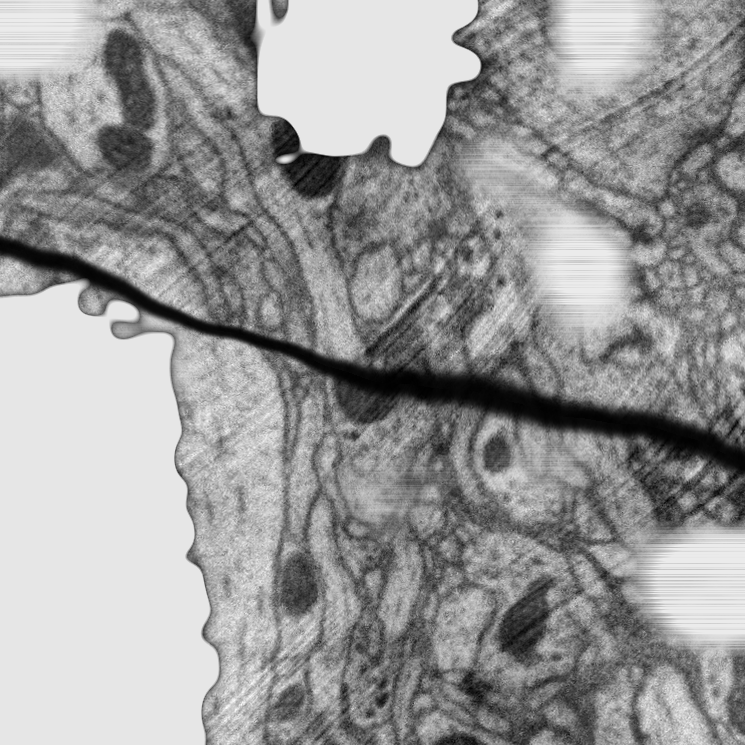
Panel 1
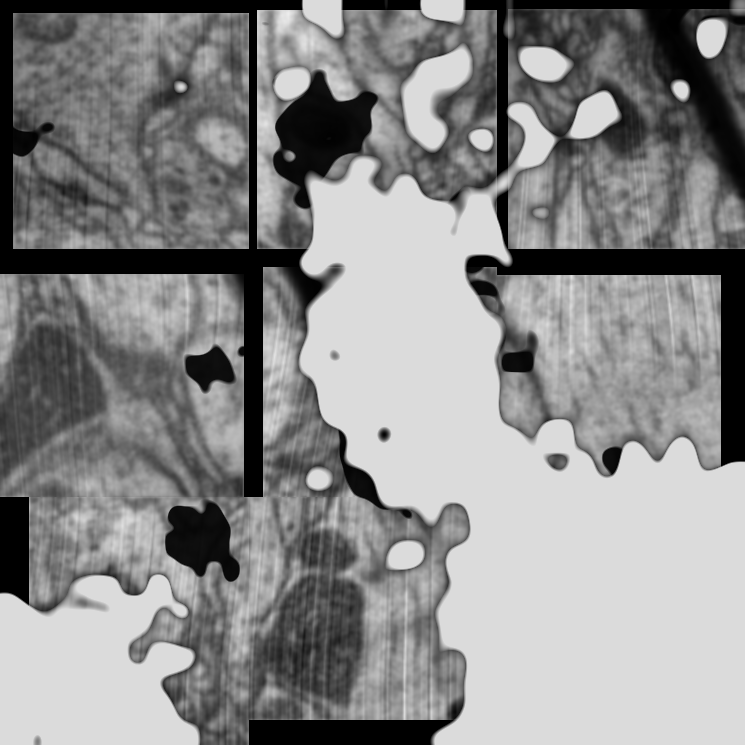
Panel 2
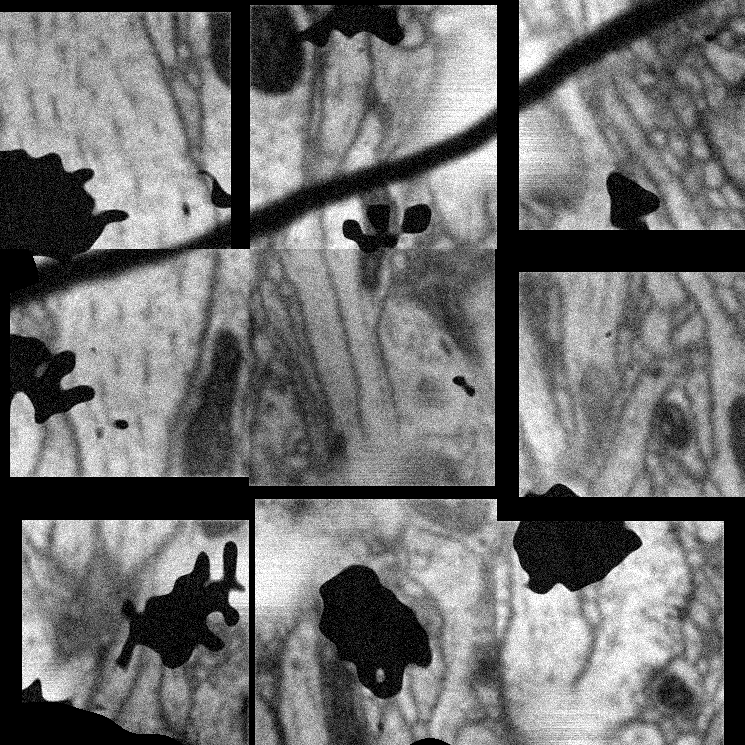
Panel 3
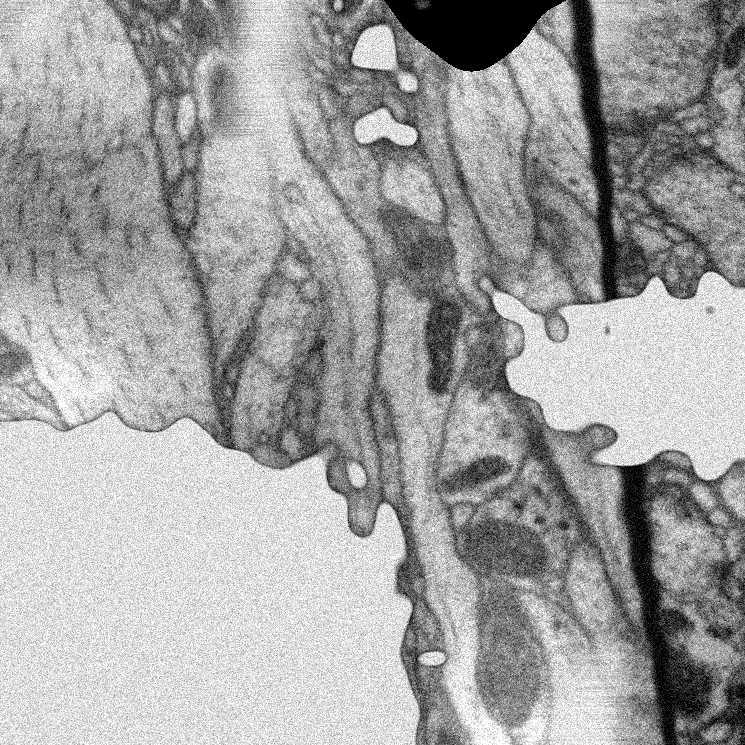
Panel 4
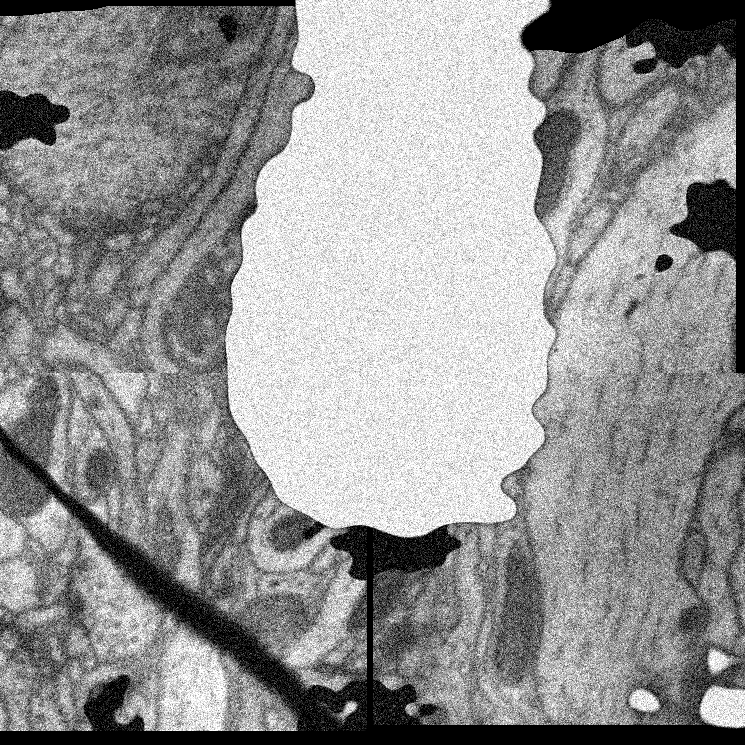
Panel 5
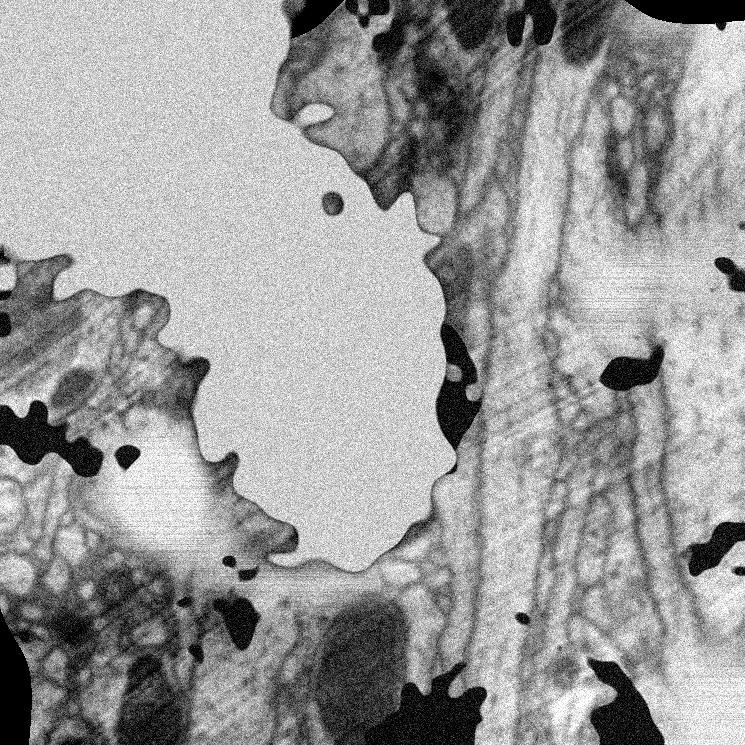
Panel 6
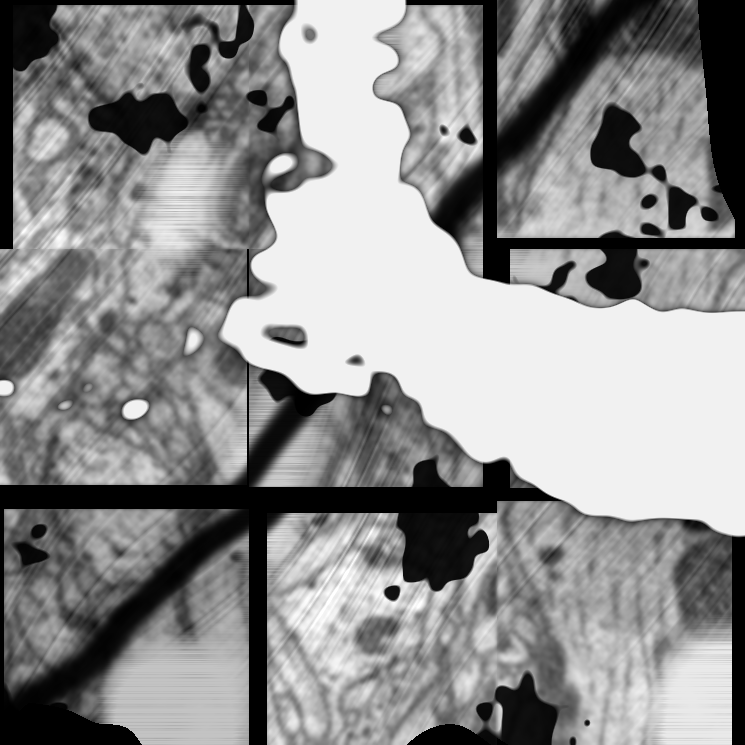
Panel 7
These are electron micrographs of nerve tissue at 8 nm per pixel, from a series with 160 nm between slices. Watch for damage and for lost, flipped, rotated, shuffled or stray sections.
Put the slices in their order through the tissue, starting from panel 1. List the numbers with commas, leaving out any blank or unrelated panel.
1, 2, 7, 5, 3, 4, 6

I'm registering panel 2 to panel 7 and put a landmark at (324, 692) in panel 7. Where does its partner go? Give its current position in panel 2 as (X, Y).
(298, 450)

